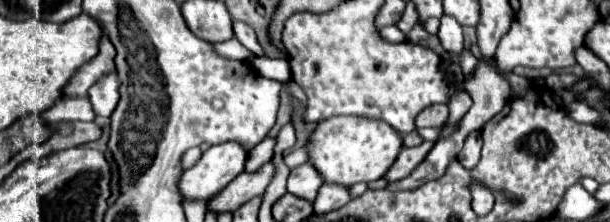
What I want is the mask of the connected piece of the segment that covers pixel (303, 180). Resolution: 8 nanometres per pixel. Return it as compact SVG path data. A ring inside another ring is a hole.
M305 162L291 170L287 180L287 190L299 198L313 202L321 184L323 184L323 178L319 176L319 172L315 172L315 166L311 162Z

